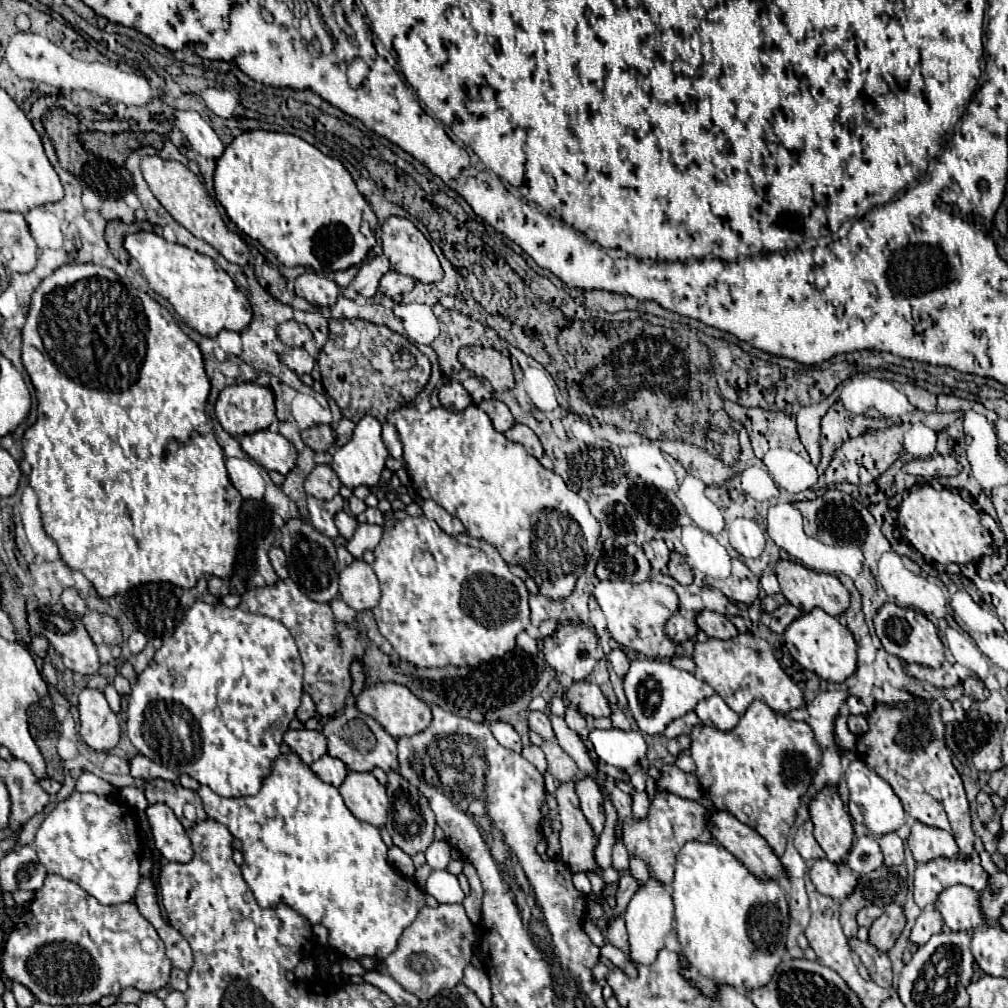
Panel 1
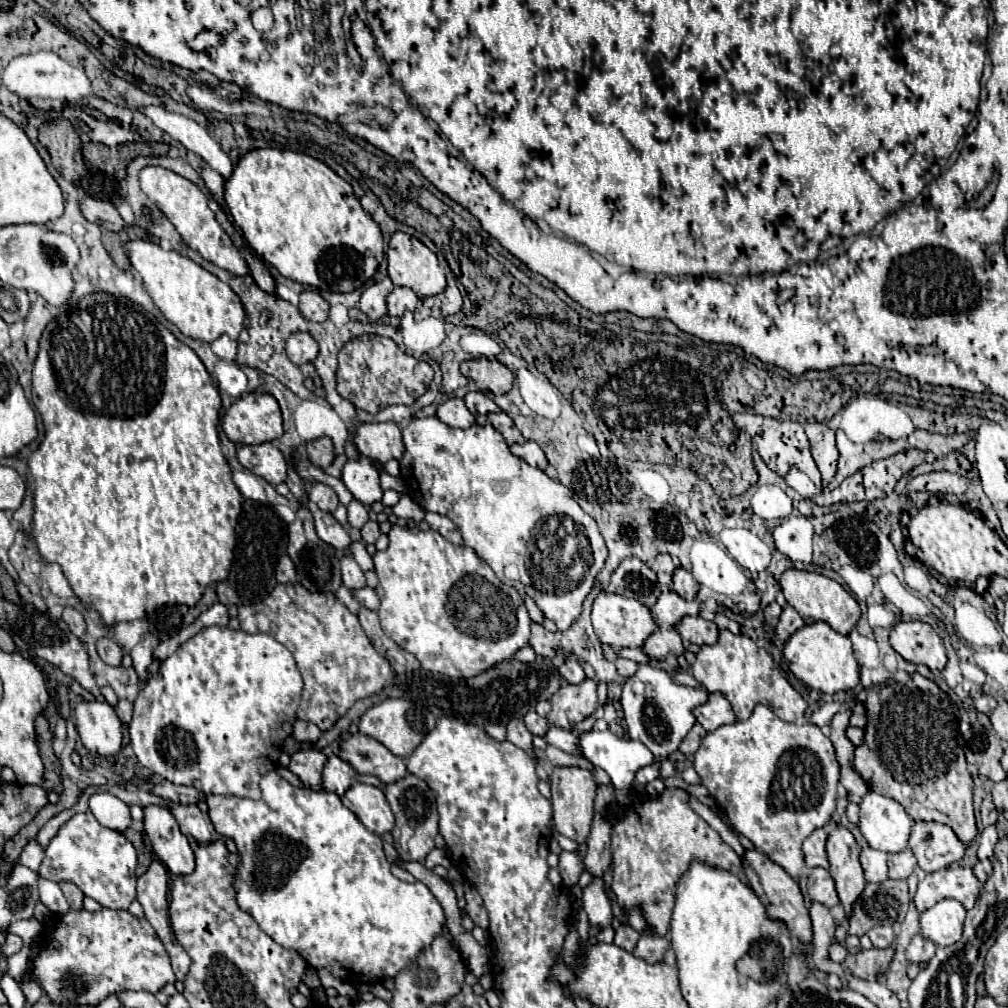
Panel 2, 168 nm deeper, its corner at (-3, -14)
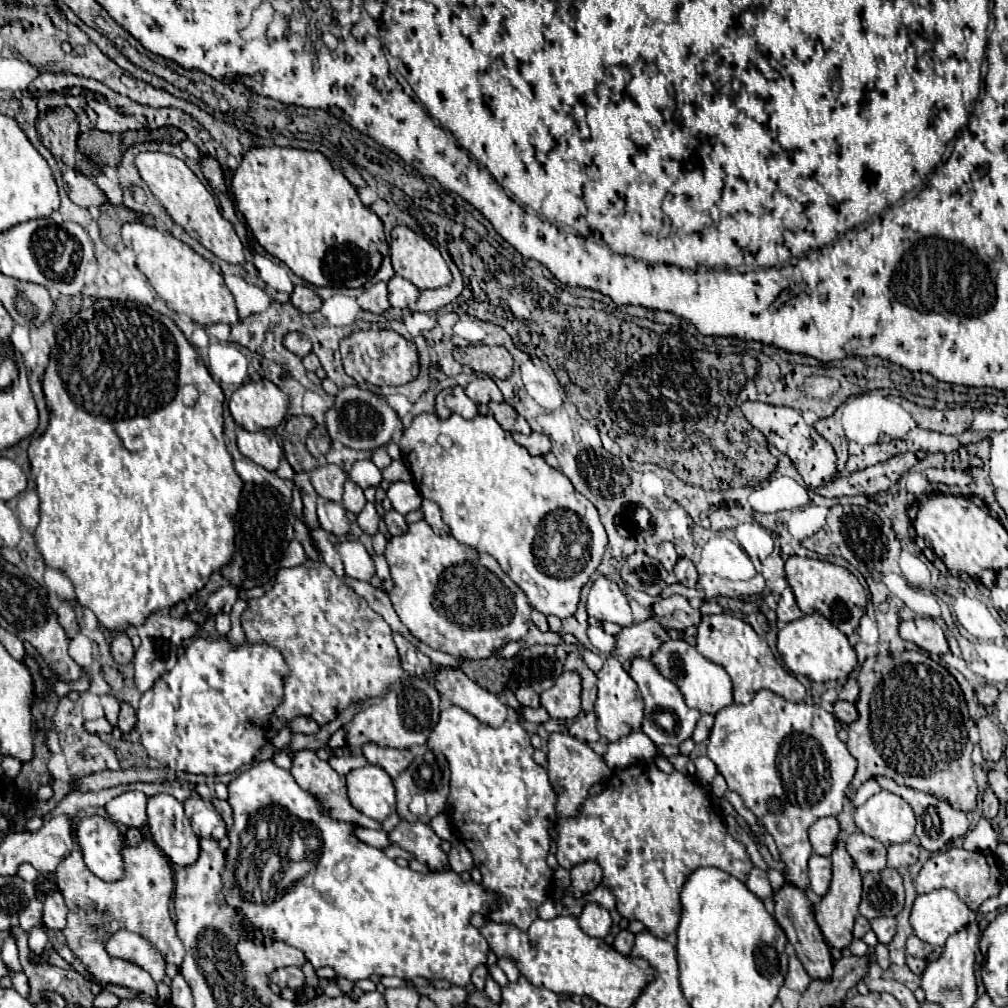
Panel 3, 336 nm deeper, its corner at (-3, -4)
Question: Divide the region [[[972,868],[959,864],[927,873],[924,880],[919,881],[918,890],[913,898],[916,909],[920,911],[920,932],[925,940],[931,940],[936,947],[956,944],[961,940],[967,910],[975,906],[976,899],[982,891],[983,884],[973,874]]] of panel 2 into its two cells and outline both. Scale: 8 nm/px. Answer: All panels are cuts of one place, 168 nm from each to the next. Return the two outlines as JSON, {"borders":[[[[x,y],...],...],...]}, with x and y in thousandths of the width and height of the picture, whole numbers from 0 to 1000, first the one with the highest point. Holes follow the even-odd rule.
{"borders":[[[[947,857],[920,866],[917,873],[912,874],[906,891],[909,902],[914,906],[937,892],[950,893],[957,903],[964,902],[975,881],[964,863]]],[[[937,892],[913,906],[913,925],[929,939],[948,937],[953,933],[959,903],[947,892]]]]}

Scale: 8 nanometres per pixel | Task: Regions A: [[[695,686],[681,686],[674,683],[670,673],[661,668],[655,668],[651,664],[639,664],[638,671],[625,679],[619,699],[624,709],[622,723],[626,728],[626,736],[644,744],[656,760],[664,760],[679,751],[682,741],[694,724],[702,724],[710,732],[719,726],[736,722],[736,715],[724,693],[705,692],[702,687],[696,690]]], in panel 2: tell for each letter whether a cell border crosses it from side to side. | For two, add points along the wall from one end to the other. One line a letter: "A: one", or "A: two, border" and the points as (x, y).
A: two, border (707, 692), (706, 699), (692, 711), (697, 722)

